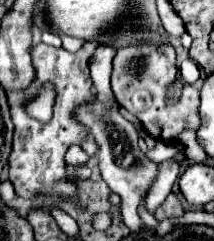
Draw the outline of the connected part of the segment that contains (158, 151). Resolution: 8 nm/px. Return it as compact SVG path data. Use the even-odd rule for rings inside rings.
M158 140L152 150L148 150L146 156L155 163L161 163L164 160L172 158L177 153L184 153L184 145L176 142L163 142Z

